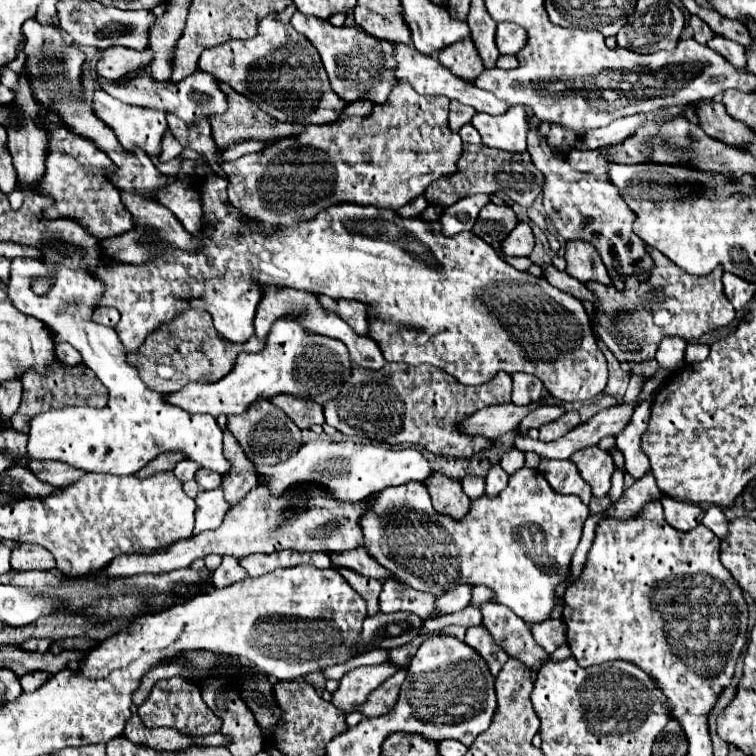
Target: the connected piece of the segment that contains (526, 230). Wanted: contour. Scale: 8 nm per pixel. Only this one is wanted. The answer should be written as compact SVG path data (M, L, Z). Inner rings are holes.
M517 223L517 227L501 241L499 251L511 257L529 257L529 253L533 251L533 245L535 245L535 239L533 239L531 227L527 223Z

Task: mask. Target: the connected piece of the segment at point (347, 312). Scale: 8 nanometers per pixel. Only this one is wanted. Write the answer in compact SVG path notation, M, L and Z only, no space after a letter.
M317 295L317 301L325 311L331 311L339 315L343 321L347 321L357 335L369 335L371 323L369 323L369 307L365 303L349 299L331 299L325 295Z

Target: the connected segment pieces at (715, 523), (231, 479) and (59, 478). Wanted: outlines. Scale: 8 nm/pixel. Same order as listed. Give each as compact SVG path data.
M709 507L705 513L702 523L709 527L719 539L727 537L727 519L719 507Z
M225 431L223 437L223 453L227 461L231 463L231 469L221 475L221 489L225 495L225 501L233 507L241 503L241 499L259 483L259 475L251 461L245 457L241 445L237 439L231 439L229 431Z
M31 461L31 471L35 471L35 475L39 475L39 479L43 479L45 483L63 487L69 483L77 483L79 477L87 475L81 469L73 469L71 465L65 463L57 463L57 461Z

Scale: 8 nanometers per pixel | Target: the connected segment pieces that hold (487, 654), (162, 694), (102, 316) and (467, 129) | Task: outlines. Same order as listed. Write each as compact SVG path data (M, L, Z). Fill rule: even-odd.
M483 625L469 627L465 633L465 643L487 661L493 677L503 669L503 663L507 663L507 653L491 639L491 633Z
M181 677L157 681L155 687L151 689L147 701L139 707L139 717L147 729L173 727L179 733L189 735L189 737L195 737L195 735L203 737L209 733L219 733L219 729L221 729L221 719L207 707L197 683L191 683Z
M97 307L93 319L107 327L115 327L115 323L119 323L119 311L115 307Z
M465 125L465 127L461 127L459 135L461 135L461 139L463 139L465 143L481 145L481 135L479 135L479 131L477 131L473 125Z

